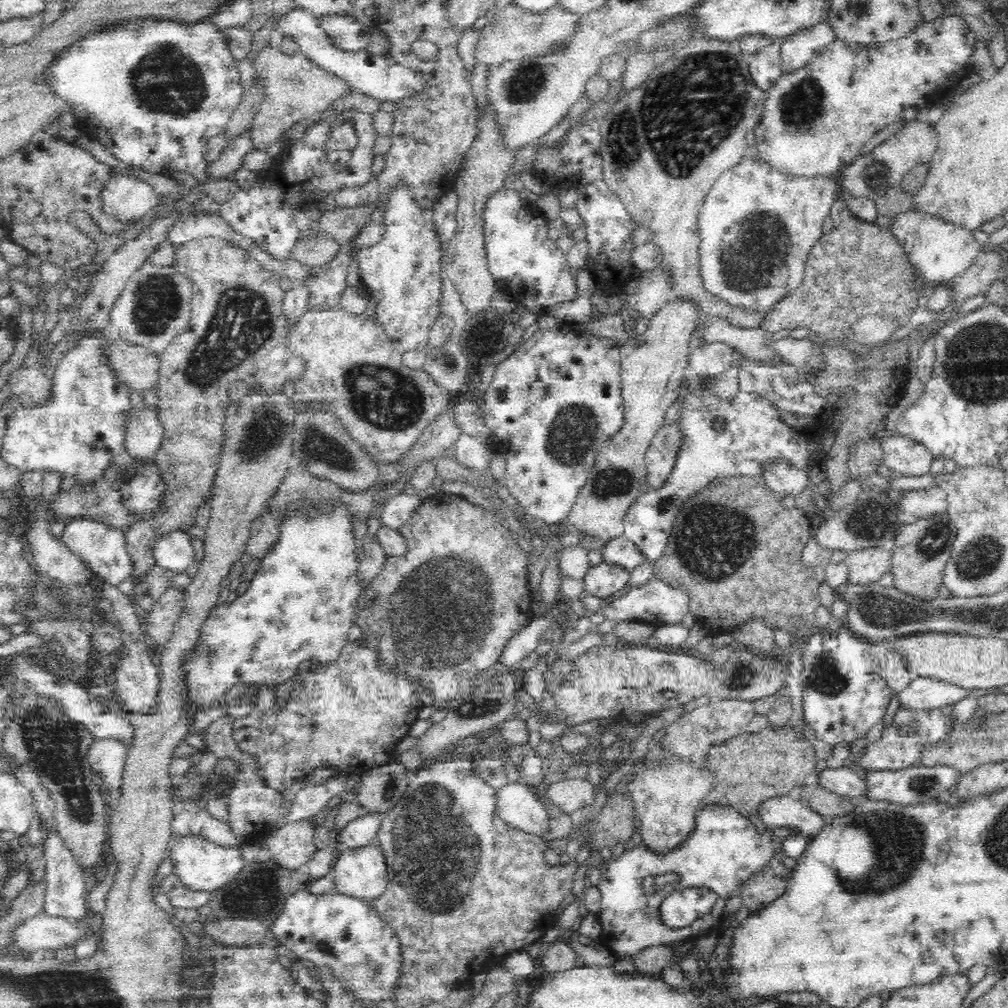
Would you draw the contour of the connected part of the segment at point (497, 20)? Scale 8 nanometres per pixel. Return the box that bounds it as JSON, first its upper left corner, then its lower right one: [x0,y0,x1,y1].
[475,4,578,67]

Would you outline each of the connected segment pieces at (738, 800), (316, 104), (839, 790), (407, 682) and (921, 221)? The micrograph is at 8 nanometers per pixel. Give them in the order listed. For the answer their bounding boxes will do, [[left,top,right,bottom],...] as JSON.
[[700,723,823,816],[252,45,354,152],[818,767,865,801],[233,640,427,792],[890,209,984,284]]

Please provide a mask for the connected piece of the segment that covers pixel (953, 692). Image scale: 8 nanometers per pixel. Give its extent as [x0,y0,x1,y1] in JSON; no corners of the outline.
[898,676,978,709]

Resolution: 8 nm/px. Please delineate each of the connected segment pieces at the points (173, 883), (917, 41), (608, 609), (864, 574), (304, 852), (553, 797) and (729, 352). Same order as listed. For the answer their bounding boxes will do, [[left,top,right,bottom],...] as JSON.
[[159,871,212,909],[754,12,976,176],[600,577,690,627],[844,546,891,585],[260,819,316,870],[546,779,597,816],[689,341,733,378]]

